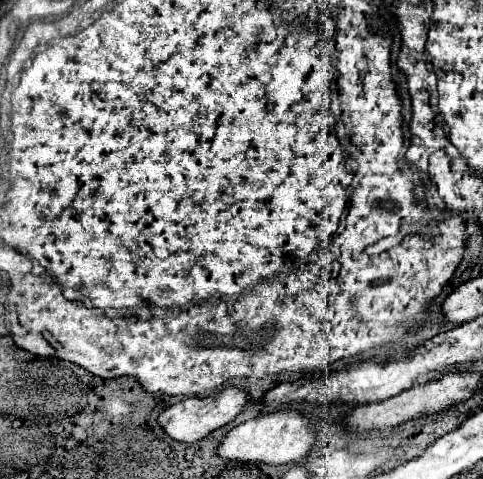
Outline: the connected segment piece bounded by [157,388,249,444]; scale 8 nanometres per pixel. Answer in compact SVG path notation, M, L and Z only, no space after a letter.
M225 388L215 396L207 396L207 398L187 398L181 400L169 408L165 408L157 422L159 426L165 430L165 434L177 442L185 442L185 444L193 444L201 438L205 438L207 434L211 434L213 430L225 426L227 422L231 422L237 414L241 414L241 410L247 406L249 398L247 392L239 390L239 388Z

